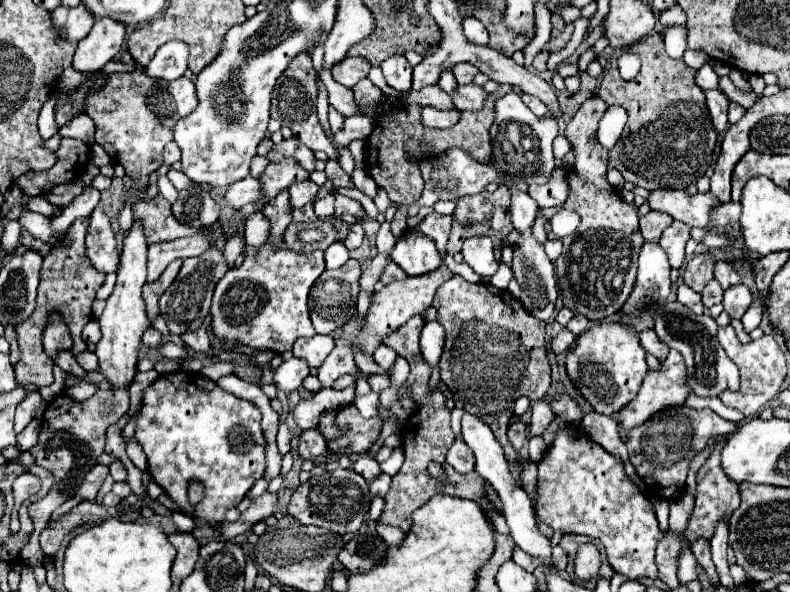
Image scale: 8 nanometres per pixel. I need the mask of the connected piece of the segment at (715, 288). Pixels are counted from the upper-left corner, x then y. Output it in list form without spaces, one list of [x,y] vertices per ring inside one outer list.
[[[712,280],[712,282],[702,290],[702,302],[704,302],[704,306],[710,308],[710,306],[722,302],[722,294],[724,294],[724,290],[720,288],[720,284],[718,284],[716,280]]]

